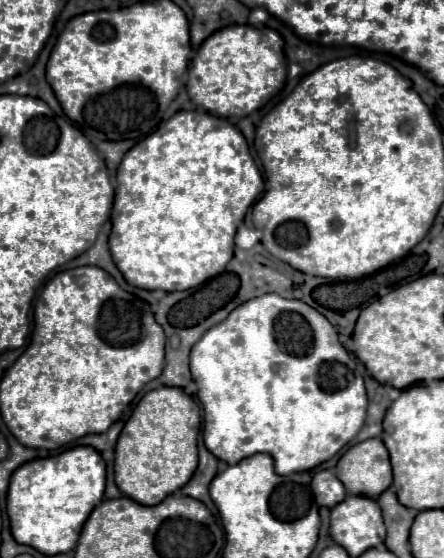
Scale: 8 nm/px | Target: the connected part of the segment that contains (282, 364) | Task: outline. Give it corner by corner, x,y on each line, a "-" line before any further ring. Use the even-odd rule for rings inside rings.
266,293
262,297
250,299
248,303
242,303
240,307
236,307
236,311
232,311
232,315
228,315
228,319
224,319
224,323
218,323
216,327
208,329
202,335
202,339
196,343
196,347
192,347
190,371
192,371
192,379
198,385
196,396
204,407
204,433
202,433
204,443
206,443
208,451
212,451
218,459
222,459
230,465
236,465
238,461
242,461
254,453
268,453
276,463
278,475
290,475
296,471
310,471
314,467
318,467
320,463
332,459
342,447
346,447
358,435
358,431
362,429
364,419
366,419
368,397
366,397
364,381
362,381
362,377
358,377
350,369
350,355
342,347
342,343
338,341
336,327
322,313
318,313
314,307
310,307
302,301
296,301
296,299
284,299
276,293

